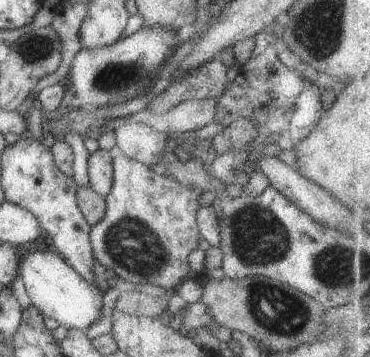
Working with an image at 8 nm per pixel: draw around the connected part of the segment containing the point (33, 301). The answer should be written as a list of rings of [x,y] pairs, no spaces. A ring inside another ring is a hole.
[[[40,246],[35,252],[25,252],[19,264],[18,275],[24,283],[26,296],[30,304],[42,315],[51,318],[65,329],[85,332],[101,317],[102,296],[93,283],[86,282],[57,252]]]

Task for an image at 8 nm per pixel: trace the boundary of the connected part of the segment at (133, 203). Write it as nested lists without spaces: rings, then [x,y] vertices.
[[[117,146],[108,154],[112,163],[112,186],[104,197],[103,219],[88,233],[92,256],[126,282],[150,284],[170,292],[192,275],[188,255],[197,249],[197,199],[202,193],[180,186],[167,174],[154,174],[149,166],[126,158]]]

